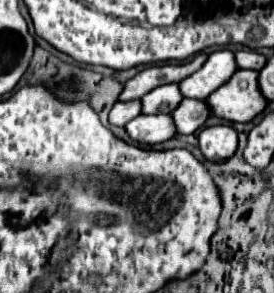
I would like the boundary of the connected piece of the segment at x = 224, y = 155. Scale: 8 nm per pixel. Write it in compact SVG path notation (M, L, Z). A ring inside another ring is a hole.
M230 125L206 127L198 139L202 155L214 163L230 159L238 147L238 131Z

